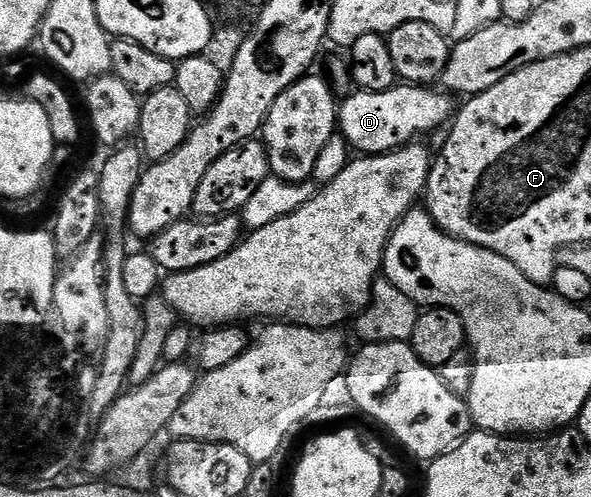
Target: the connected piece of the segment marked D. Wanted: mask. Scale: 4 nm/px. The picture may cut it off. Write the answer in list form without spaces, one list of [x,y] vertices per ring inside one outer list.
[[[398,83],[392,89],[375,93],[354,91],[347,101],[341,102],[338,110],[340,133],[351,150],[359,154],[391,153],[393,149],[411,144],[417,138],[414,137],[417,133],[430,135],[441,130],[451,120],[456,109],[456,105],[449,99],[451,100],[445,92],[437,88],[409,83]]]

